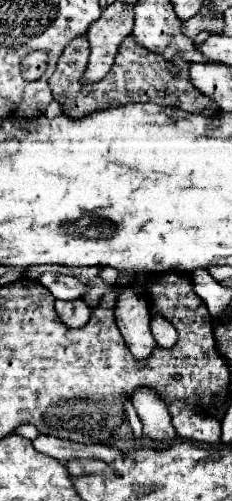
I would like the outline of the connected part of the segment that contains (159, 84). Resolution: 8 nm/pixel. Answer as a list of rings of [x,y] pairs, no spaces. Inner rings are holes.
[[[87,36],[75,38],[61,54],[61,60],[57,62],[57,70],[49,80],[49,88],[53,92],[53,98],[61,104],[63,114],[69,118],[83,118],[91,112],[105,110],[109,106],[129,104],[129,102],[153,102],[159,106],[177,106],[177,108],[191,112],[191,114],[203,114],[211,108],[211,102],[207,96],[203,96],[201,92],[189,92],[189,88],[193,88],[189,84],[189,62],[179,58],[179,56],[175,56],[173,62],[169,62],[169,60],[161,58],[161,54],[149,52],[147,48],[139,46],[135,36],[127,36],[119,46],[115,64],[109,70],[109,74],[99,82],[85,84],[81,80],[81,76],[87,68],[87,62],[89,62],[89,50],[91,48],[87,42]],[[171,64],[179,68],[179,76],[171,76],[167,72],[167,68]],[[193,100],[195,100],[195,104],[193,104]]]

